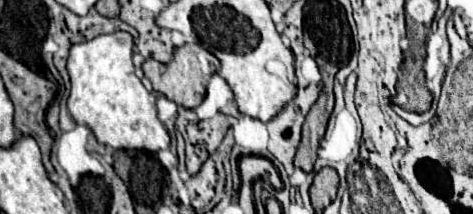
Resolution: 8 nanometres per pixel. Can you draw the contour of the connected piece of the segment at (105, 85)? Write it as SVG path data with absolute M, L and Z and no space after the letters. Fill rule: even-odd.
M115 31L107 35L99 35L91 41L77 43L71 47L69 61L67 61L67 71L71 77L71 93L67 99L69 113L73 119L81 125L87 125L99 143L109 145L113 149L139 149L139 151L151 151L159 153L169 147L169 133L163 127L163 123L157 117L157 107L155 107L155 95L151 95L139 77L133 71L131 63L133 55L133 37L125 31Z

